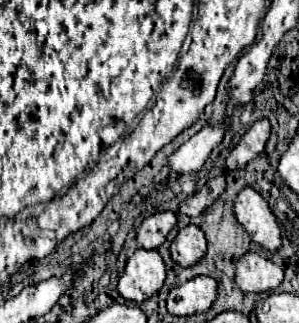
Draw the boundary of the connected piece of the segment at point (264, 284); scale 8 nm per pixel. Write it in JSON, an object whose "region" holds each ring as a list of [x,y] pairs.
{"region":[[[249,252],[237,262],[235,282],[243,292],[269,292],[283,282],[283,270],[265,256]]]}

